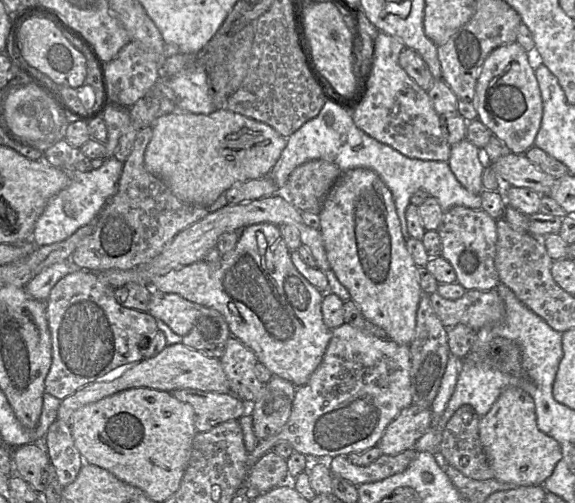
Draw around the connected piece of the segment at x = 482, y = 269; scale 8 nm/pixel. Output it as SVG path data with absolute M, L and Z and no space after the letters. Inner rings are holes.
M455 206L444 212L437 232L442 244L442 257L453 267L457 282L466 290L490 290L500 283L494 258L496 254L497 227L483 209Z

